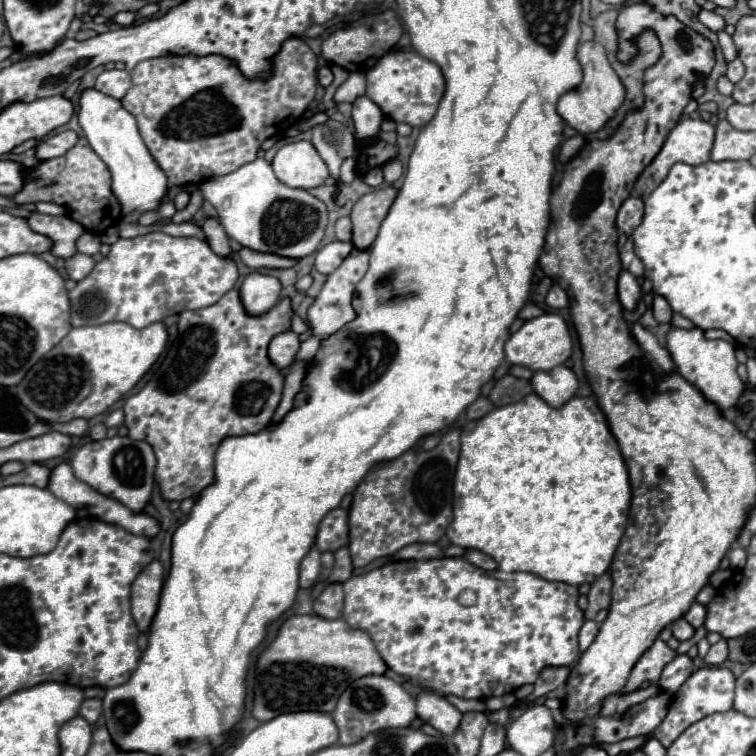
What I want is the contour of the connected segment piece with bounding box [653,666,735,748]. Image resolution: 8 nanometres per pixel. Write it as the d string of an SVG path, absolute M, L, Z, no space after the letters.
M705 666L697 672L693 672L685 684L683 692L677 690L673 702L669 704L665 720L655 728L653 738L657 738L665 748L669 748L679 734L683 734L691 724L715 714L715 712L727 712L733 708L733 690L735 690L735 676L725 666Z

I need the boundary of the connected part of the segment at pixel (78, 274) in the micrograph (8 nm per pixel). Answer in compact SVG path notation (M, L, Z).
M77 252L75 256L65 260L65 270L67 270L71 280L79 282L79 280L83 280L93 270L93 264L95 264L95 260L91 256L85 256L85 254Z

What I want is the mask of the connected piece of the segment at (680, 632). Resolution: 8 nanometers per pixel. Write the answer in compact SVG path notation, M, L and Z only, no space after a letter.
M679 618L679 620L675 620L673 624L671 624L671 630L673 630L673 636L677 638L677 640L689 640L691 636L693 636L693 632L695 632L695 628L691 626L691 624L687 624L683 618Z

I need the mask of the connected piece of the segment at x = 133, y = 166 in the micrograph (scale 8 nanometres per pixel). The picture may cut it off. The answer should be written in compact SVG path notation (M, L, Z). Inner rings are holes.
M87 88L81 92L77 116L91 148L111 170L113 194L123 206L123 222L135 222L139 214L147 210L157 210L163 194L167 192L167 178L143 144L135 118L121 106L119 100L97 92L95 88Z

